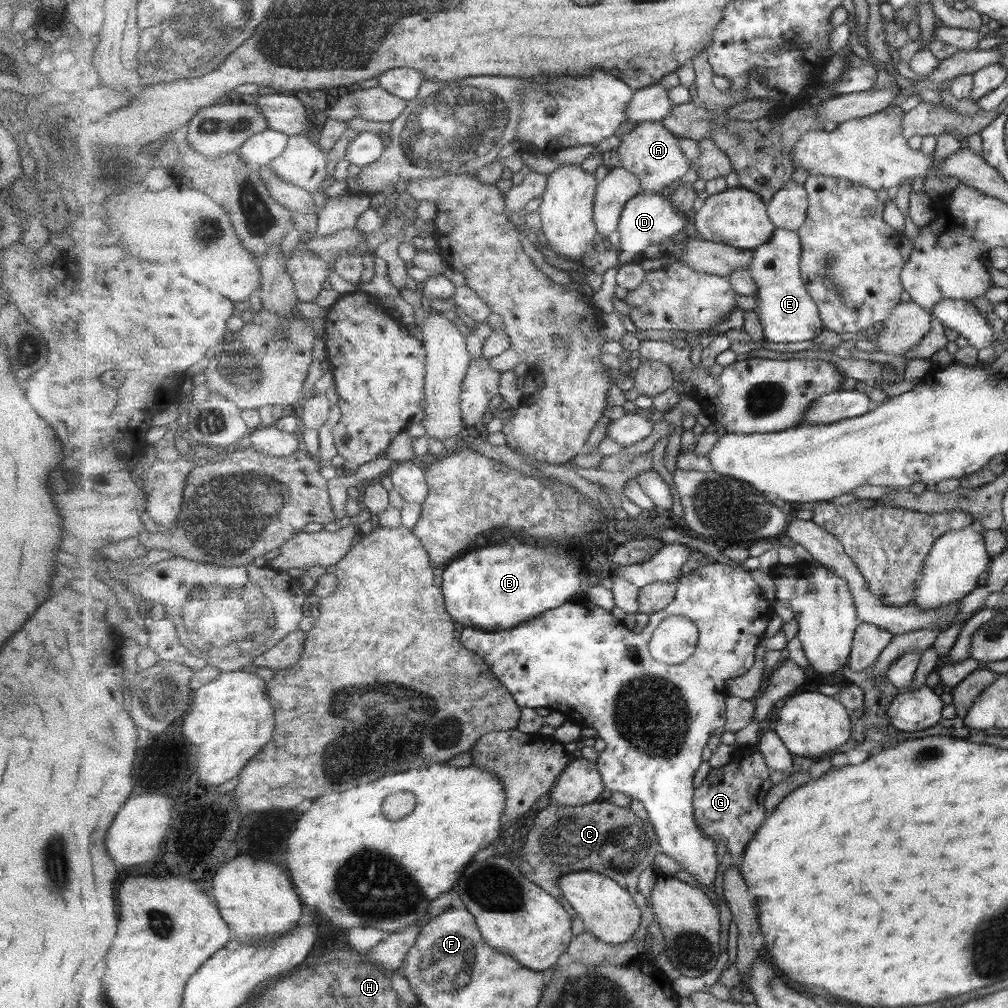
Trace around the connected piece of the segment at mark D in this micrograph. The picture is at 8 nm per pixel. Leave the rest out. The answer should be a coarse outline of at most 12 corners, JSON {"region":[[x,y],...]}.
{"region":[[653,192],[627,202],[621,265],[681,232],[685,219]]}

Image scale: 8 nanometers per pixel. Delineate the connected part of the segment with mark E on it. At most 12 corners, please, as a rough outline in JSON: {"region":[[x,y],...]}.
{"region":[[777,228],[750,273],[764,339],[816,342],[820,309],[798,231]]}

